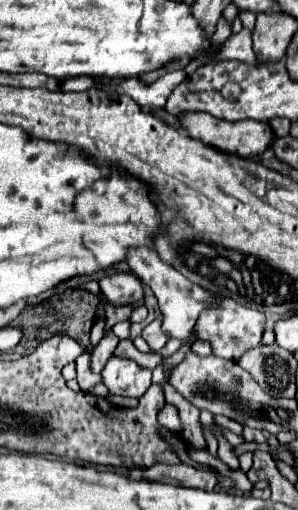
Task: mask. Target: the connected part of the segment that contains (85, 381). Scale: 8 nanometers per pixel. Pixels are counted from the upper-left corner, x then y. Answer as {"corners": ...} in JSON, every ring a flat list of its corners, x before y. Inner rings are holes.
{"corners":[[90,352,81,354,76,359,76,379,80,389,84,392,89,392,97,383,102,381,101,375,93,373,90,369]]}

